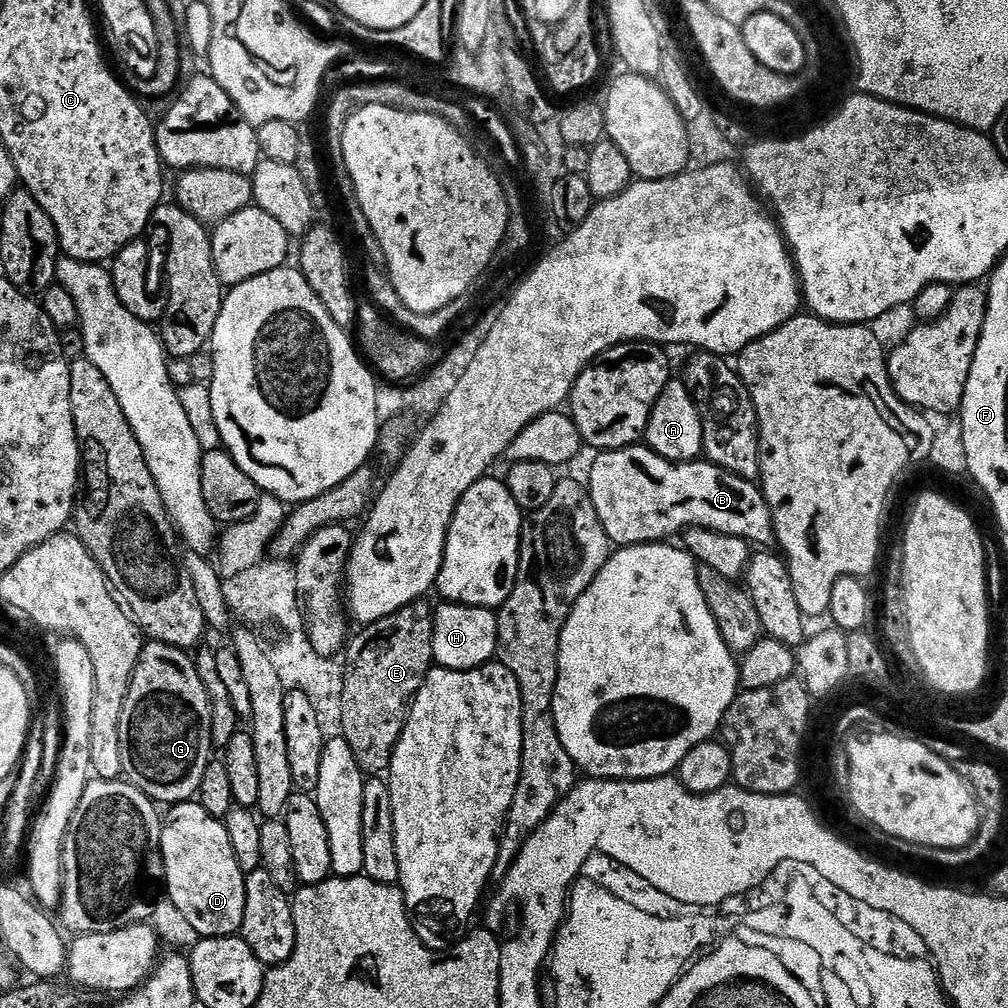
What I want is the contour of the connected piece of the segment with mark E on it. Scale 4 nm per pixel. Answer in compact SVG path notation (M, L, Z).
M427 599L415 600L405 608L398 609L386 618L361 627L360 633L351 637L346 648L346 667L344 668L345 690L342 693L342 732L350 746L358 766L366 774L387 773L392 761L392 751L408 721L408 709L411 708L416 692L424 684L424 679L434 667L432 658L432 618L433 605Z

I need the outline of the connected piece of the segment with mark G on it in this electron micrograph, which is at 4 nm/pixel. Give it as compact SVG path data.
M155 642L145 643L132 681L128 684L128 693L121 712L120 770L127 783L133 784L161 805L171 806L191 801L202 786L203 774L214 756L212 751L212 707L208 701L206 686L196 669L195 659L182 648Z

